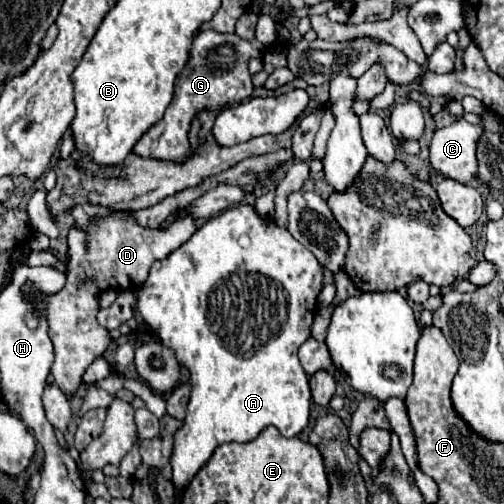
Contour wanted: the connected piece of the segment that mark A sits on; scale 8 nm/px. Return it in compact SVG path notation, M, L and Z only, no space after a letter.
M237 205L231 207L215 217L211 217L203 227L195 231L195 235L183 243L177 251L173 251L169 257L155 261L151 267L151 273L143 287L135 289L137 297L137 309L141 317L149 323L149 327L159 335L161 343L169 349L175 351L175 357L179 363L183 363L189 373L191 373L191 399L187 405L187 415L183 419L183 427L175 433L175 443L173 443L173 453L171 453L171 467L173 467L173 485L177 489L187 487L187 483L197 475L197 471L211 459L215 447L237 441L245 443L251 441L259 435L264 427L275 426L283 437L297 437L309 423L309 405L311 405L311 391L309 391L309 379L297 359L297 349L301 343L305 343L311 337L311 323L315 317L315 305L317 305L317 295L323 287L323 271L315 255L305 249L285 227L275 225L271 219L261 219L257 211L251 205Z

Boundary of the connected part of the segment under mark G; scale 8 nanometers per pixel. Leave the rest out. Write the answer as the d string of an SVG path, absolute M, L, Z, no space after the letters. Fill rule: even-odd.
M201 31L189 51L189 59L183 71L177 75L173 101L169 103L163 119L145 131L145 135L135 143L133 153L139 157L151 157L159 161L183 163L191 157L189 129L199 111L215 111L219 107L235 105L243 99L249 99L253 93L251 73L247 61L251 57L261 57L263 45L257 41L243 41L237 35L219 35L217 31Z

